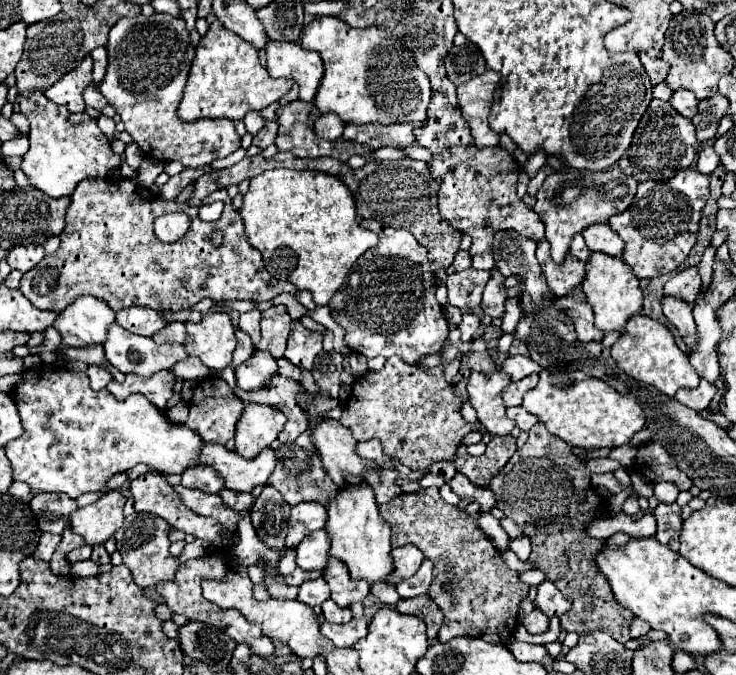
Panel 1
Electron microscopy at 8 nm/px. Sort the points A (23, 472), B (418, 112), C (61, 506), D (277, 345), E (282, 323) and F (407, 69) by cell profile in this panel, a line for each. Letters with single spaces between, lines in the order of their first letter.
A
B F
C
D E

